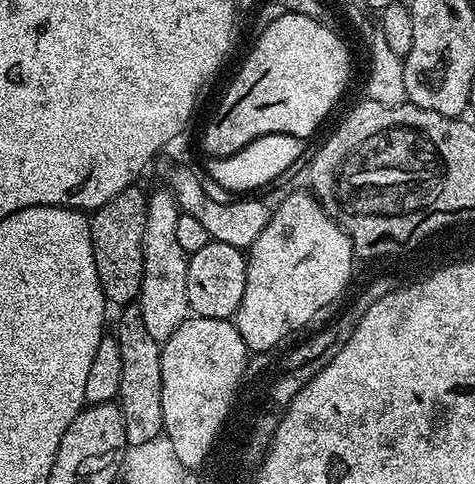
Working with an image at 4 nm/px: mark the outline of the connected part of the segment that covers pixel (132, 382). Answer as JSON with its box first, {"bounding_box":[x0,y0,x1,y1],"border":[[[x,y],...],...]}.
{"bounding_box":[114,303,164,445],"border":[[[139,303],[123,305],[119,309],[120,321],[116,324],[114,335],[122,350],[122,382],[118,403],[126,426],[129,445],[147,442],[158,438],[164,431],[162,422],[162,358],[161,341],[155,340],[142,323],[142,310]]]}

